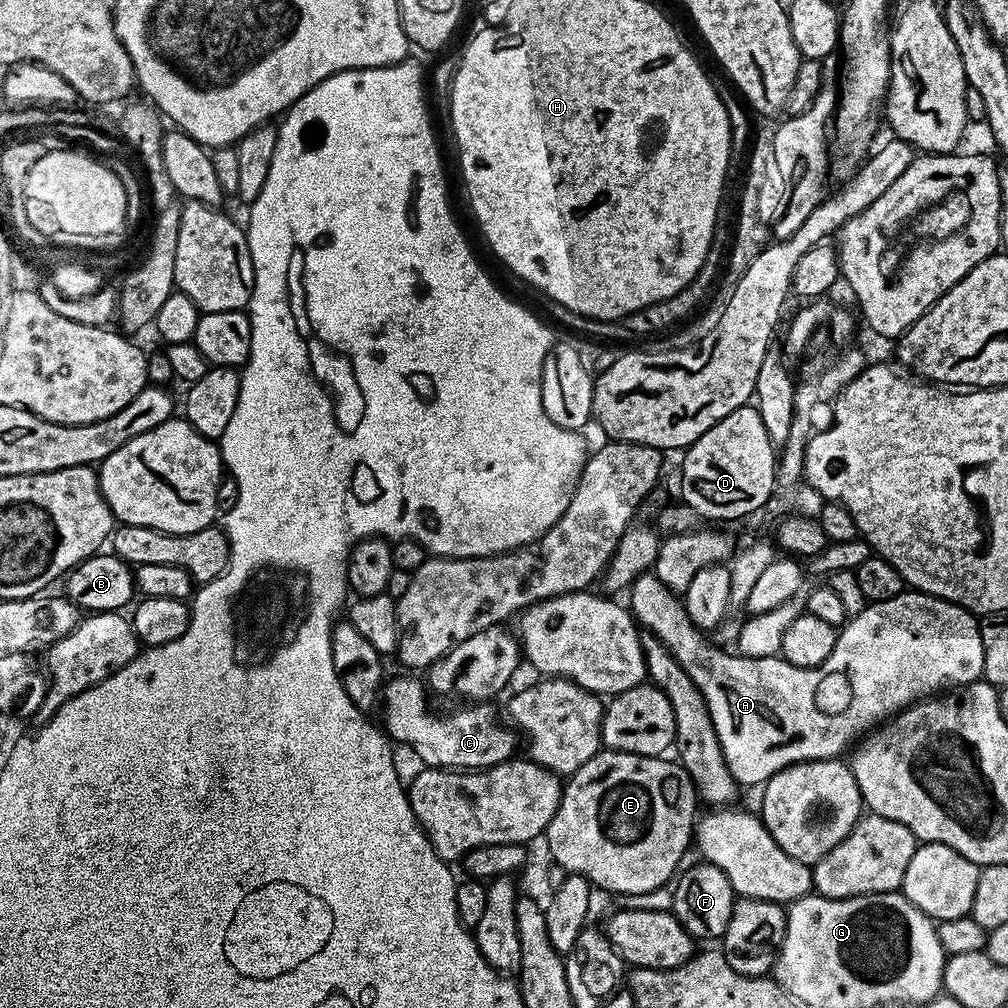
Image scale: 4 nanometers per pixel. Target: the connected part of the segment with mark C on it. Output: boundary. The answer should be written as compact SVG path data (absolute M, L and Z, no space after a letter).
M404 675L408 676L396 676L393 680L391 677L383 685L383 727L397 745L409 744L416 751L421 765L444 770L479 770L513 759L515 752L512 751L516 748L517 733L511 727L508 729L506 725L500 724L491 703L476 702L471 706L464 706L468 708L443 720L428 709L428 696L424 693L423 686L412 677L415 675Z

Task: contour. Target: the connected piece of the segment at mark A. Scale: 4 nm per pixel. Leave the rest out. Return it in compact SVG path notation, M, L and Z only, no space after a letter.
M645 574L634 580L629 587L629 594L630 602L628 601L628 606L633 617L637 620L639 627L651 632L653 636L665 645L669 655L688 672L690 678L696 684L697 690L704 696L705 704L709 710L709 716L713 722L713 728L717 732L718 742L721 744L721 754L724 756L725 765L729 768L729 774L732 775L735 783L740 786L743 786L743 784L763 785L771 776L778 774L784 768L791 768L792 765L802 764L806 760L831 760L839 757L841 755L840 751L848 743L851 745L857 739L856 731L859 728L869 727L868 729L871 729L873 726L879 725L881 722L887 721L889 718L895 716L905 706L947 689L944 688L947 684L956 684L952 686L972 684L984 675L984 651L982 650L980 624L978 623L977 617L969 612L967 608L961 608L959 604L952 604L949 600L941 600L939 596L929 596L927 592L905 590L889 600L878 600L869 603L863 610L855 613L839 629L834 650L816 668L799 668L790 662L786 662L776 654L741 656L735 651L732 651L733 653L723 652L722 649L715 648L704 637L707 635L701 629L697 628L691 618L689 618L688 611L684 609L683 599L677 593L673 592L671 588L667 588L654 574Z

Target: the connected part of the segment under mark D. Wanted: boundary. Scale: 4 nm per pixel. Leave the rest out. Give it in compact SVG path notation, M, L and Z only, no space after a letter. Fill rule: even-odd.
M755 406L726 414L683 453L680 492L700 516L708 520L736 520L767 505L776 486L777 449L772 447ZM685 455L685 456L684 456Z

